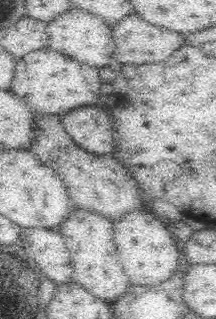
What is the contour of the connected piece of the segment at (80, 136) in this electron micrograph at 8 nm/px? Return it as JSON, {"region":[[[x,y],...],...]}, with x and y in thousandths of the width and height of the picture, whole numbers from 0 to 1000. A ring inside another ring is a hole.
{"region":[[[491,320],[394,339],[338,339],[282,370],[301,411],[366,464],[440,486],[523,489],[519,370]]]}

